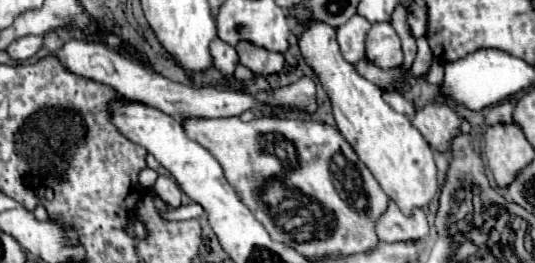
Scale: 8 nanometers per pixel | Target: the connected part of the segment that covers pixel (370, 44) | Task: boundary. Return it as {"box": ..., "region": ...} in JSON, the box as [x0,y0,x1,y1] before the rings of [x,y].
{"box":[365,22,403,70],"region":[[[381,22],[381,28],[371,28],[365,38],[367,60],[375,66],[389,70],[403,62],[401,42],[389,22]]]}

